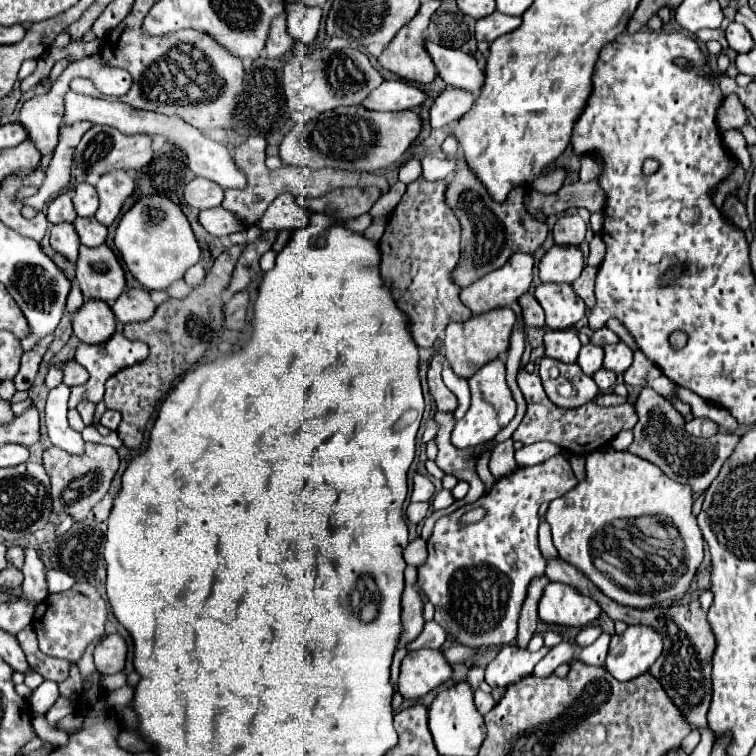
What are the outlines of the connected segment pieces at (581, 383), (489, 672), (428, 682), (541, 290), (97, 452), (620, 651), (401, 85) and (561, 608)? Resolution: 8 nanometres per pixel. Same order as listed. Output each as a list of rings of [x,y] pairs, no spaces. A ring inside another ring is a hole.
[[[543,357],[539,375],[547,397],[559,407],[575,409],[599,395],[599,387],[595,385],[593,377],[583,375],[577,363],[567,365],[563,361]]]
[[[515,643],[505,645],[497,657],[487,665],[485,669],[485,681],[491,687],[509,687],[517,683],[519,679],[533,673],[533,667],[547,655],[547,647],[543,645],[537,653],[529,653],[525,649],[519,649]]]
[[[439,649],[409,651],[401,661],[399,693],[405,699],[419,699],[451,677],[451,665]]]
[[[541,283],[535,291],[535,299],[545,309],[547,327],[551,329],[573,327],[585,315],[583,299],[565,283]]]
[[[87,445],[83,455],[71,455],[59,447],[49,447],[43,451],[43,467],[51,477],[51,503],[55,503],[55,511],[67,513],[79,523],[107,493],[119,469],[119,455],[113,447],[105,445]]]
[[[629,625],[623,635],[613,635],[605,669],[617,681],[631,681],[649,671],[659,659],[663,641],[657,631],[647,625]]]
[[[383,81],[361,103],[371,111],[405,111],[419,107],[427,95],[407,81]]]
[[[549,583],[539,603],[539,619],[555,625],[585,627],[595,621],[601,607],[587,595],[581,595],[575,587],[565,583]]]

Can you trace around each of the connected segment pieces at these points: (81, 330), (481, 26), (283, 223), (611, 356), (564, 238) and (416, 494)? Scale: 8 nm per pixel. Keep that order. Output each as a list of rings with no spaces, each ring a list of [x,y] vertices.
[[[85,301],[83,307],[73,315],[75,337],[89,345],[101,345],[115,333],[117,319],[111,307],[103,301]]]
[[[499,11],[491,13],[489,17],[483,17],[477,21],[475,27],[475,39],[477,41],[495,41],[497,37],[515,31],[521,25],[521,17],[511,17],[511,15],[501,15]]]
[[[283,193],[275,199],[273,205],[267,207],[263,217],[257,221],[257,227],[261,227],[263,231],[267,231],[267,229],[275,229],[275,231],[299,229],[299,227],[305,227],[307,221],[309,221],[307,211],[295,203],[293,195]]]
[[[619,341],[617,345],[607,345],[603,349],[605,349],[605,365],[603,365],[605,369],[621,375],[631,367],[633,351],[623,341]]]
[[[563,215],[553,227],[557,245],[581,245],[585,239],[585,221],[579,215]]]
[[[415,475],[413,479],[413,493],[411,493],[411,501],[431,501],[435,495],[435,487],[433,483],[423,477],[423,475]]]

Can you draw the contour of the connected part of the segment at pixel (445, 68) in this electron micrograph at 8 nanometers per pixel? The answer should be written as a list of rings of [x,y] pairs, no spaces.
[[[425,39],[425,49],[437,67],[439,77],[447,85],[467,91],[471,89],[475,95],[481,91],[485,73],[483,69],[479,69],[477,61],[469,53],[437,45],[431,39]]]

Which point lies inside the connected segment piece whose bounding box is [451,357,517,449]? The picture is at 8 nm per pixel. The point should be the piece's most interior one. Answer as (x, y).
(492, 407)

